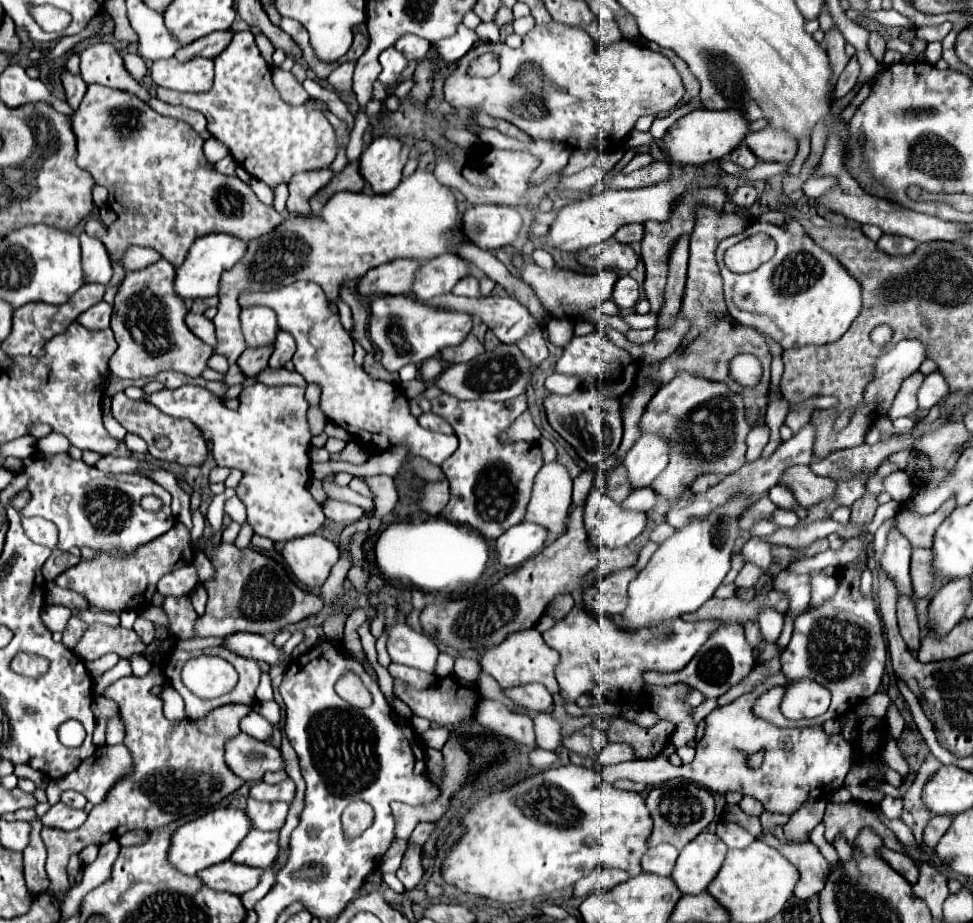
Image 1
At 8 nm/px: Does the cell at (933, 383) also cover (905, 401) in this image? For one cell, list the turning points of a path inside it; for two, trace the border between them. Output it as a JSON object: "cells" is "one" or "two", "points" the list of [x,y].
{"cells":"two","points":[[918,412],[917,393],[920,389],[920,386],[922,385],[922,382],[924,382],[925,377]]}

